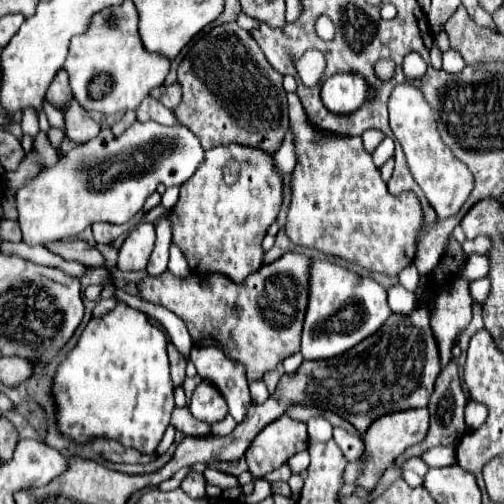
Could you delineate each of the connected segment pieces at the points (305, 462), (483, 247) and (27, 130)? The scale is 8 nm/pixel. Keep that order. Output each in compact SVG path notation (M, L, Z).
M301 452L301 454L295 454L289 462L287 462L291 474L301 474L303 470L307 470L309 466L309 454L307 452Z
M479 236L475 240L465 240L461 247L466 254L486 255L491 248L491 241L486 236Z
M25 108L25 110L23 110L21 128L23 128L23 134L37 136L37 132L39 132L39 120L37 120L37 112L35 112L33 108Z

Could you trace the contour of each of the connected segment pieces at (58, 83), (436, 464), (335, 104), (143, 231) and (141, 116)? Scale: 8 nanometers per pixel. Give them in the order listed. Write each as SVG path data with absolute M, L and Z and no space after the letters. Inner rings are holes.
M61 70L57 74L57 78L51 82L49 86L49 94L47 94L47 100L49 104L53 104L57 110L65 110L65 106L73 100L73 94L69 90L69 76L65 70Z
M437 446L437 448L431 448L429 452L423 454L423 460L433 466L433 468L441 468L441 466L449 466L449 464L455 464L455 448L453 446Z
M337 74L321 84L321 102L333 114L351 114L373 96L373 88L359 74Z
M139 224L129 232L119 250L119 270L145 270L155 246L155 226Z
M147 96L147 98L137 106L135 114L137 114L137 120L141 120L141 122L153 120L153 122L159 122L159 124L169 124L169 126L179 124L177 118L173 118L173 112L171 112L169 108L161 106L161 102L155 100L155 98L151 98L151 96Z

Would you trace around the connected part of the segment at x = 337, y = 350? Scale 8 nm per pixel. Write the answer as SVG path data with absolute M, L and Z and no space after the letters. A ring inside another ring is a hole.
M313 258L309 264L309 304L303 322L301 354L305 360L327 360L343 354L369 334L375 334L389 314L387 292L371 276L359 276L333 262Z

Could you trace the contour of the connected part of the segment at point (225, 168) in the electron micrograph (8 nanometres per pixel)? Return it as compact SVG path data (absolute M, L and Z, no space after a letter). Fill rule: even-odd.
M227 144L205 152L205 166L181 186L179 202L171 210L173 242L185 254L195 274L223 274L233 282L243 282L263 266L261 246L267 228L283 204L283 180L277 174L273 154Z

